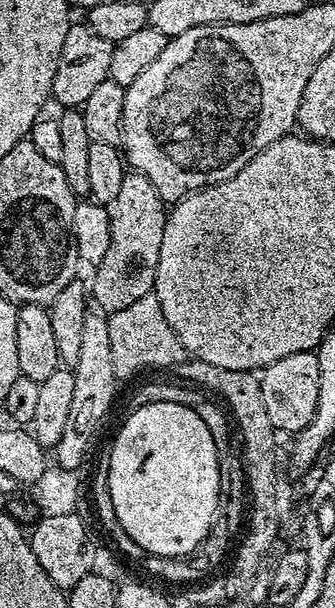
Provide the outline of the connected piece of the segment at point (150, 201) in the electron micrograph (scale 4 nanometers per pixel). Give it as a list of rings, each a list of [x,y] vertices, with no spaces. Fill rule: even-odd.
[[[127,171],[124,183],[120,185],[120,191],[116,198],[106,208],[106,213],[110,219],[110,229],[108,230],[108,250],[104,253],[104,258],[93,269],[94,277],[89,277],[88,292],[99,309],[103,313],[109,314],[116,310],[124,310],[124,306],[132,306],[132,302],[151,295],[156,282],[156,266],[160,262],[160,242],[164,242],[164,226],[168,215],[167,201],[161,200],[156,194],[156,188],[148,178],[144,178],[139,172]]]

